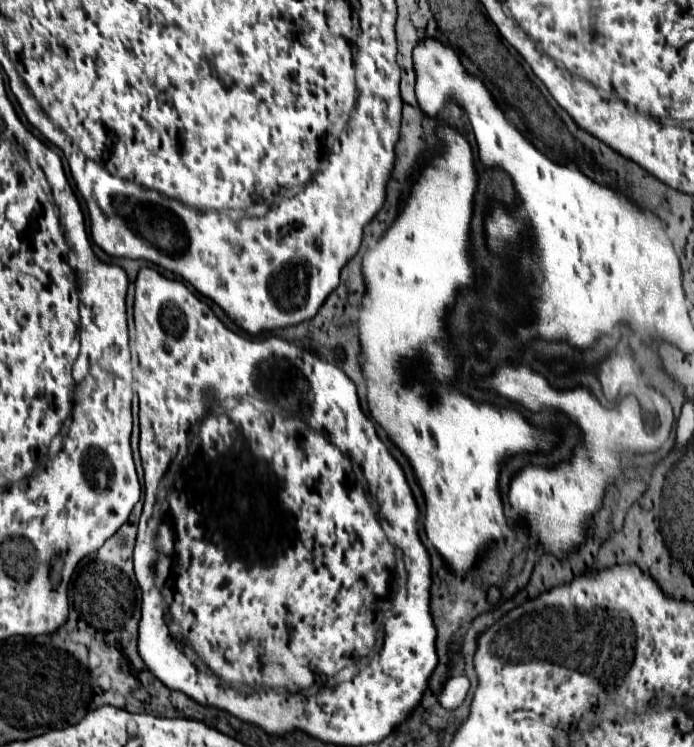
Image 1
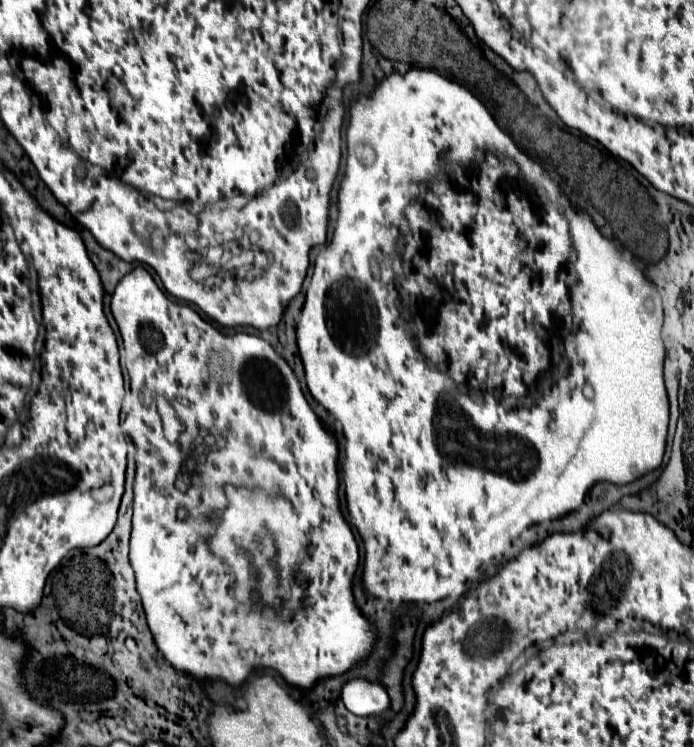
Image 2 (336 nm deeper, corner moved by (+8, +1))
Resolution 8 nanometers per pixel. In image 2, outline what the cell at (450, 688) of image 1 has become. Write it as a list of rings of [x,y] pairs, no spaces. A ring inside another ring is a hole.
[[[364,678],[350,680],[342,688],[342,700],[346,708],[356,716],[382,714],[390,708],[390,698],[384,686],[379,682],[370,682]]]

